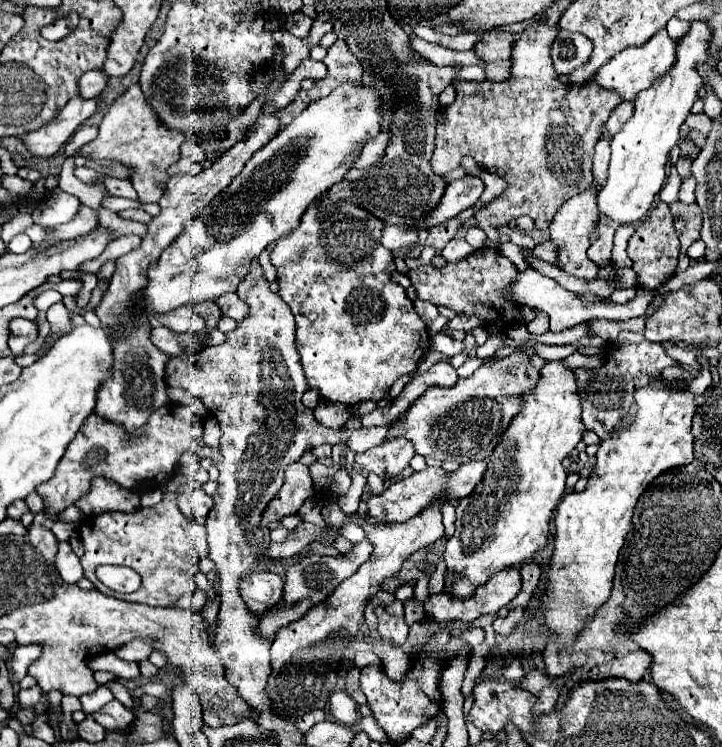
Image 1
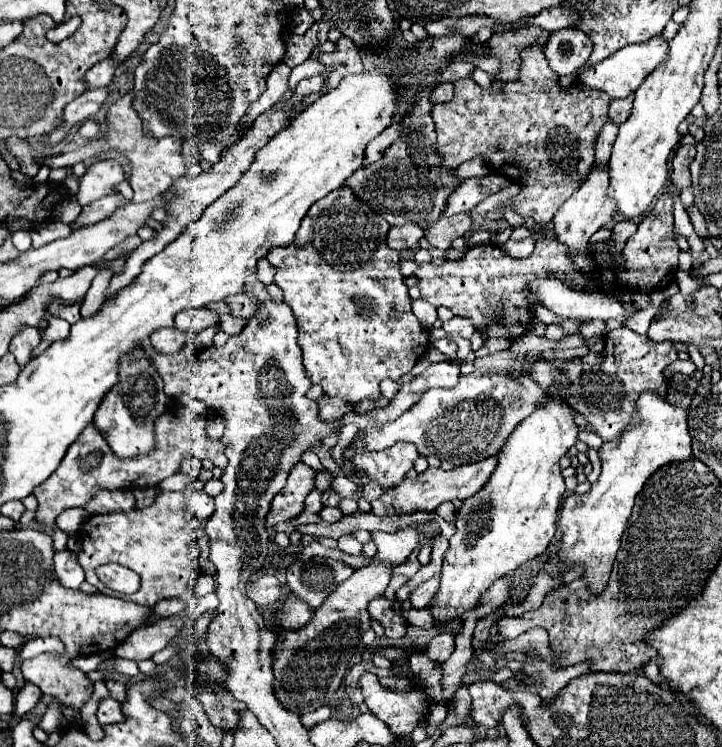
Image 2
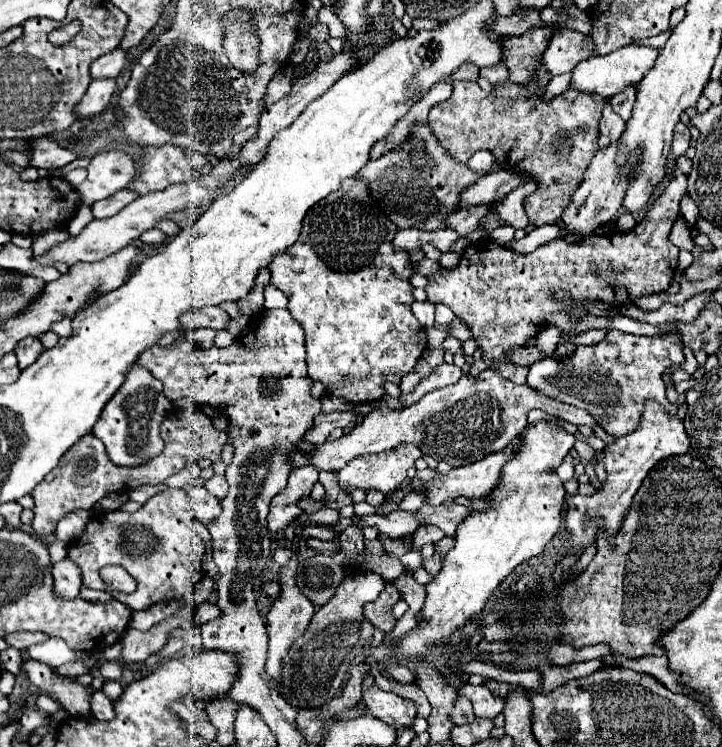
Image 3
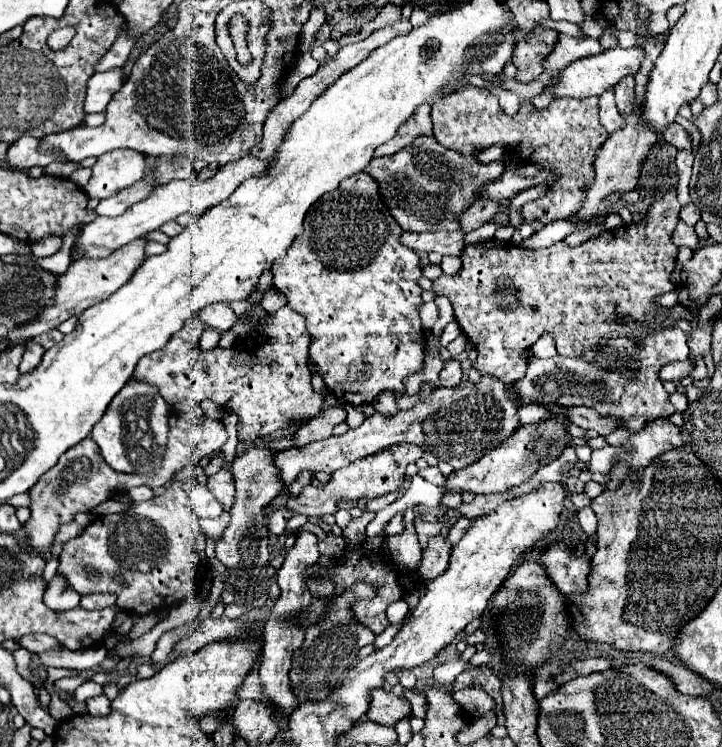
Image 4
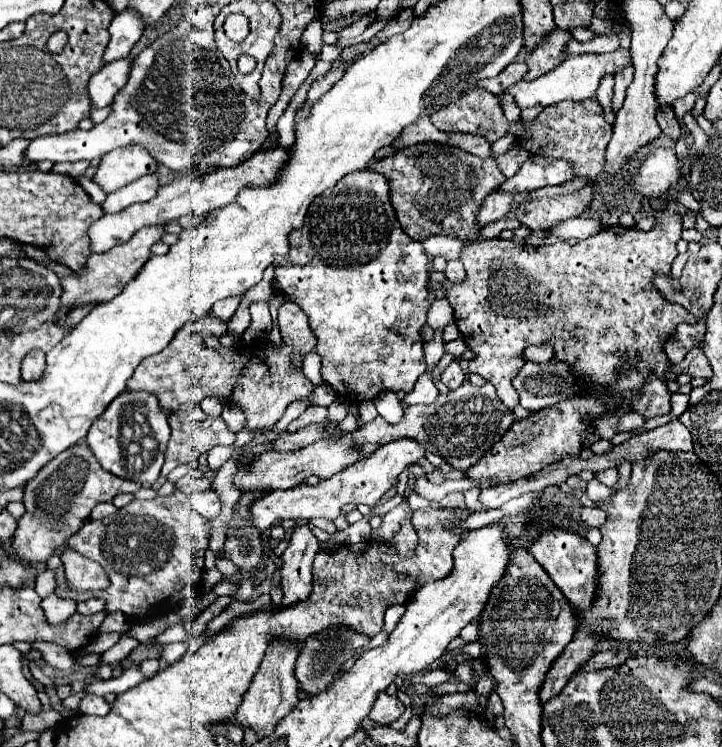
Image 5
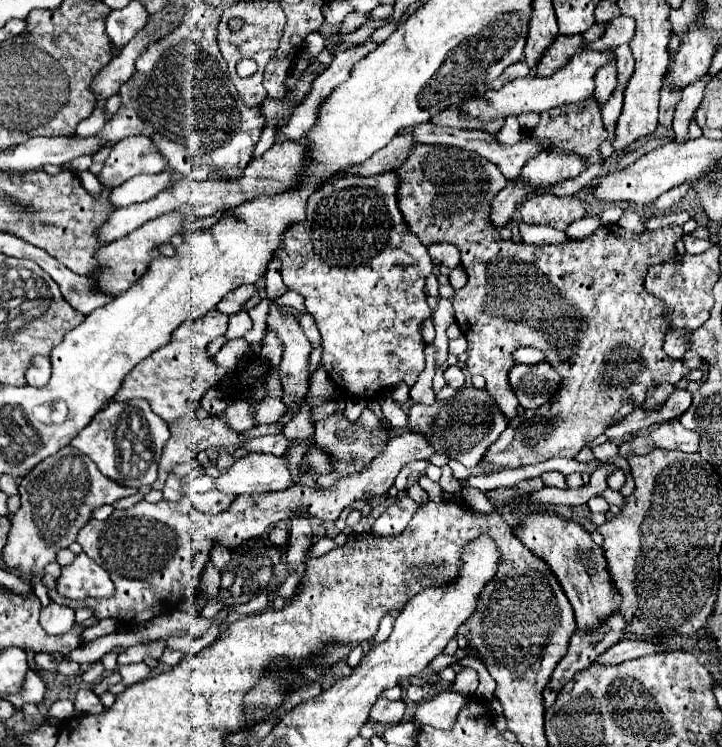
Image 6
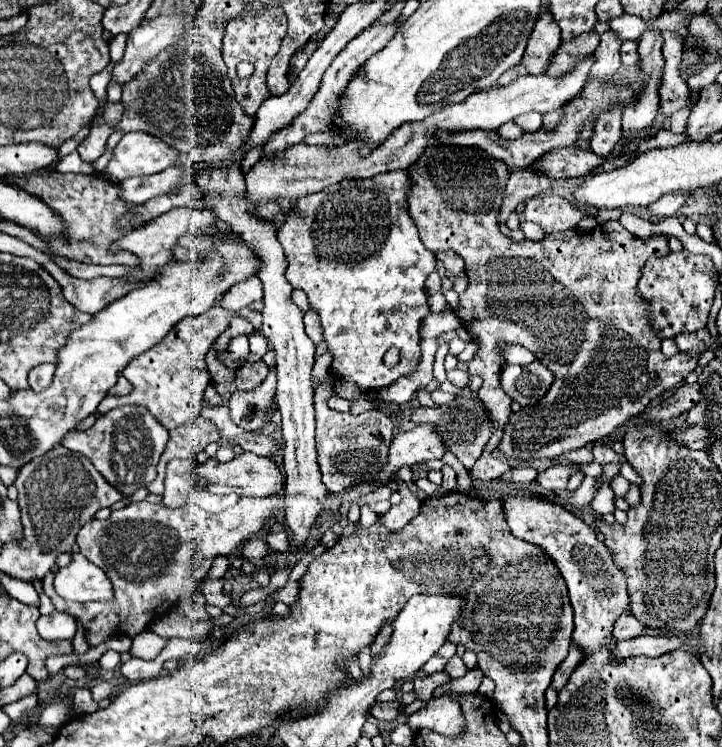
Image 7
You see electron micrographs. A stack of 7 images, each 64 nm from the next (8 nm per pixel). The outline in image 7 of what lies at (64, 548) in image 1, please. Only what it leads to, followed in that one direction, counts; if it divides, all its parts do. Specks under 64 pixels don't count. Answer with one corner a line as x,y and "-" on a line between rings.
52,610
48,616
40,616
36,626
40,636
46,640
70,640
76,634
76,620
66,612

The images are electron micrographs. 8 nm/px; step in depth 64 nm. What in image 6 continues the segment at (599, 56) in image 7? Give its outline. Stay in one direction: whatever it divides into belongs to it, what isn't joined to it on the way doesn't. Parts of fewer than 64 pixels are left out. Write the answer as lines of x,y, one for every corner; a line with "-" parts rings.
610,62
596,72
596,90
594,90
596,100
600,104
606,104
614,88
616,88
616,64

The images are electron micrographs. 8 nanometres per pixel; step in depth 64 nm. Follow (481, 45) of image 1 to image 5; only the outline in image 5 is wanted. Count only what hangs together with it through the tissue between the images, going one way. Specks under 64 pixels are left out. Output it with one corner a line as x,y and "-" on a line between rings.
556,28
556,32
550,32
544,38
544,44
538,44
532,52
520,52
518,60
528,64
528,72
522,80
536,80
538,76
558,66
564,60
564,48
570,38
572,36
568,32
560,32
560,28

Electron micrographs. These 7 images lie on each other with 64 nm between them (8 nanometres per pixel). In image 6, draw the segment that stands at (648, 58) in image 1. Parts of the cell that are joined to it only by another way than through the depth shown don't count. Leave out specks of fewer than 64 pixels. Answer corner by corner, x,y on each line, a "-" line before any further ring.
584,50
576,56
572,56
568,60
566,66
558,68
552,76
546,78
536,78
536,76
526,76
526,78
516,78
514,82
506,84
500,90
484,90
478,92
476,96
472,96
468,102
462,104
462,112
472,114
474,118
482,120
482,122
490,122
496,118
506,118
510,114
522,114
522,112
544,112
550,108
556,108
560,104
570,104
570,102
582,102
588,96
592,96
594,92
594,74
598,68
602,68
604,64
612,62
616,56
614,52
592,52
592,50

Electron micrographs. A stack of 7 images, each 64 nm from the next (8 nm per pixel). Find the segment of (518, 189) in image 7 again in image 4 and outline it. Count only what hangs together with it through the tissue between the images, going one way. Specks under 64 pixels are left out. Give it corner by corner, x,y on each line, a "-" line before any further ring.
476,200
472,204
472,208
468,208
468,212
464,212
460,216
460,228
462,232
472,232
478,226
486,224
496,212
502,210
502,204
498,200

